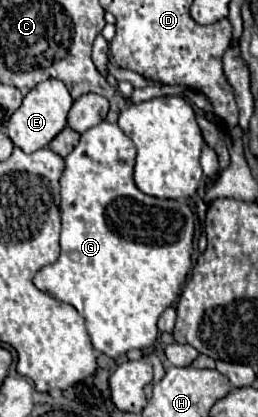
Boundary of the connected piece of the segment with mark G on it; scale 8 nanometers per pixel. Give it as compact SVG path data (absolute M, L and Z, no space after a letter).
M110 122L86 130L78 146L66 156L66 168L60 178L60 256L58 262L36 272L38 290L72 304L86 320L88 334L98 352L116 358L132 348L148 348L154 344L160 314L178 298L182 284L192 268L192 242L196 216L186 200L160 200L146 196L134 184L136 158L134 142Z

